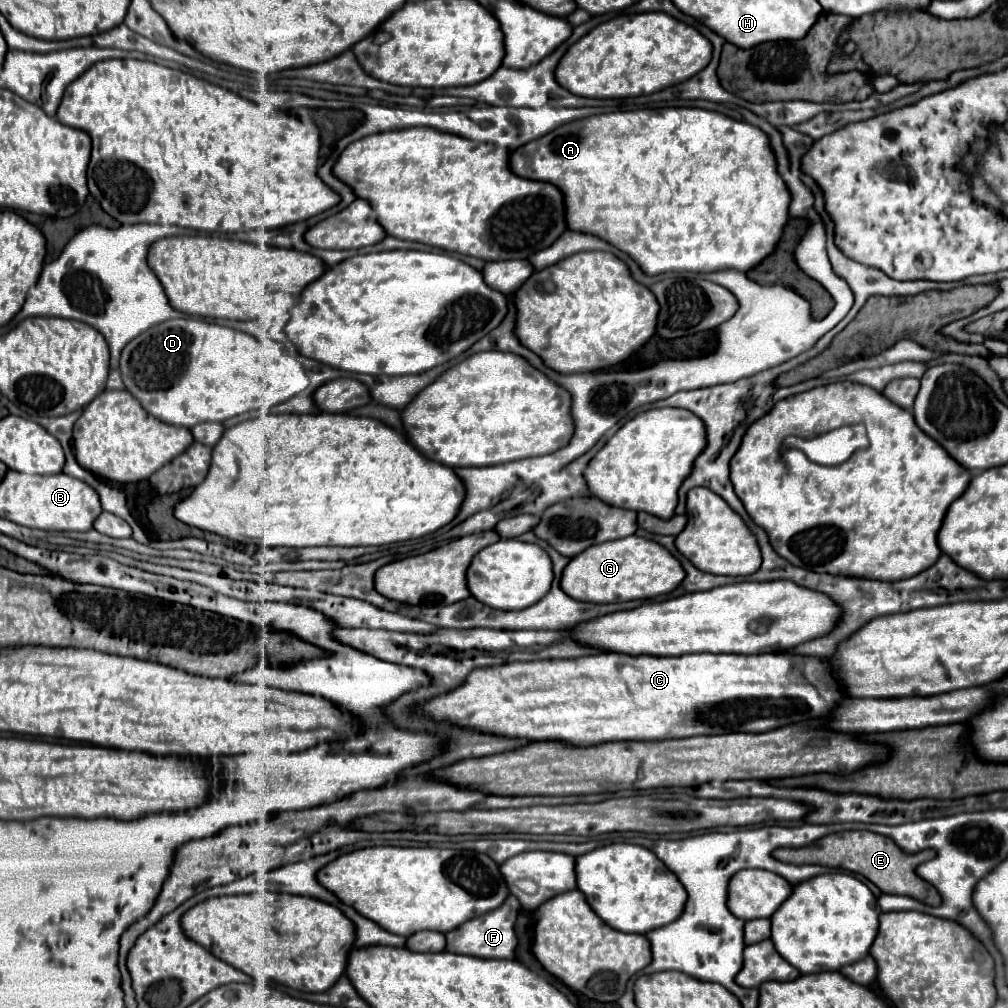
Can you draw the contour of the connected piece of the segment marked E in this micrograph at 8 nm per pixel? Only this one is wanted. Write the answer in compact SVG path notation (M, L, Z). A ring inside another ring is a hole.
M838 832L820 838L816 844L806 846L806 848L780 848L774 852L780 862L790 862L790 864L820 864L826 868L844 868L856 874L862 874L870 882L874 882L884 894L904 894L912 896L924 904L930 906L940 906L940 894L938 890L922 880L916 874L916 868L932 860L936 856L934 850L920 850L914 854L908 854L896 846L896 842L888 836L882 834L872 834L872 832Z

